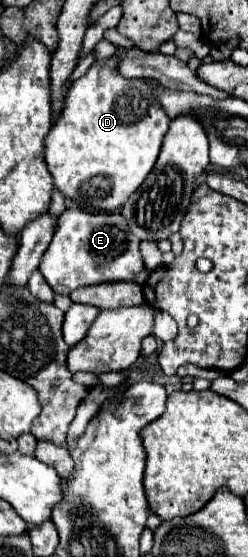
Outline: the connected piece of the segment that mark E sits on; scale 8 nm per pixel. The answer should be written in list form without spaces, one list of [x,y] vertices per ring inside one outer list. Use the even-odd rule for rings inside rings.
[[[68,208],[62,212],[54,238],[42,256],[40,272],[54,292],[70,294],[80,286],[100,282],[134,280],[144,268],[140,256],[140,238],[126,226],[126,218],[120,214],[90,214],[82,208]]]

